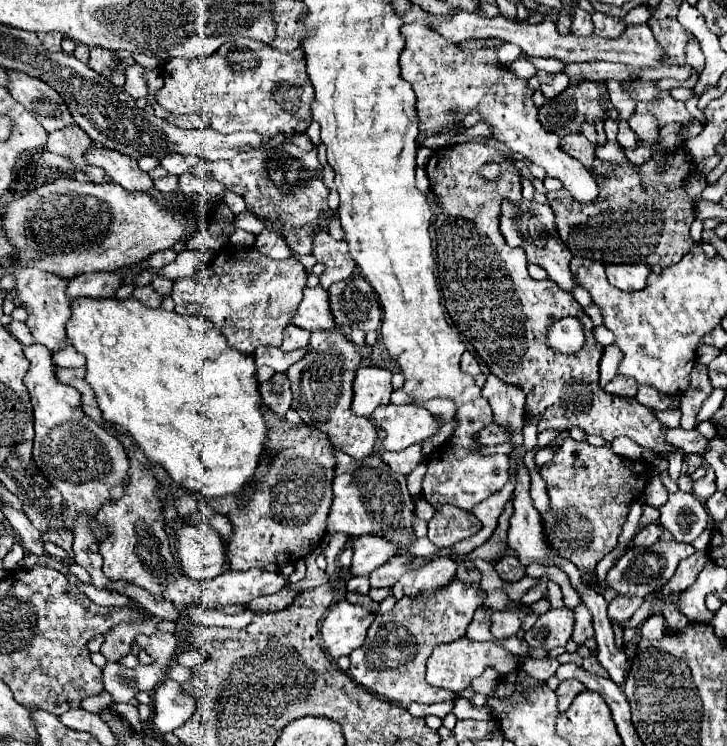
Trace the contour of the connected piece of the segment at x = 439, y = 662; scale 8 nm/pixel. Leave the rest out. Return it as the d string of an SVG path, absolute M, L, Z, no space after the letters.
M462 637L454 643L446 643L446 645L438 645L432 655L428 657L428 663L426 663L426 681L434 687L440 687L440 689L448 689L448 691L462 691L466 689L474 677L482 675L482 671L486 667L494 667L500 675L508 673L510 669L517 669L518 659L512 657L509 651L506 651L504 647L500 647L498 643L476 643L476 641L470 641L468 637Z

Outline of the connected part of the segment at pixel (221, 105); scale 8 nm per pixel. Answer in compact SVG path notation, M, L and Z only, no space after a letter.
M256 43L254 49L238 49L232 45L222 45L214 55L202 61L186 61L186 59L168 59L162 67L164 87L158 91L156 101L168 113L174 115L192 115L200 113L210 119L210 127L218 133L234 133L234 131L256 131L264 137L294 137L298 133L306 133L312 117L310 105L314 101L314 89L310 79L306 77L306 59L302 51L280 53L268 45Z

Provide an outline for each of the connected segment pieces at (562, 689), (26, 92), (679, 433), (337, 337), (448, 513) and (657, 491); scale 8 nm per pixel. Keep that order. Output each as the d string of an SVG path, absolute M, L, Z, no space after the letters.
M576 679L562 681L560 687L556 689L556 695L558 695L558 709L560 709L560 711L566 711L566 709L570 707L572 699L574 699L578 693L582 693L584 689L586 689L586 687L584 687L580 681L576 681Z
M8 71L6 89L18 103L22 103L42 123L42 127L48 133L64 129L66 125L74 123L70 111L66 109L64 99L58 95L58 91L54 91L44 81L30 77L26 73Z
M680 427L678 429L668 429L666 431L666 441L670 445L674 443L674 447L684 449L684 453L696 453L696 455L704 453L704 449L708 445L708 439L704 439L696 429L684 431Z
M336 329L332 331L318 331L310 337L310 353L304 355L302 361L290 367L286 373L292 385L294 401L292 409L300 415L300 419L320 429L328 435L332 445L346 455L350 455L356 461L364 461L372 455L374 443L376 443L376 427L370 419L362 419L354 413L350 413L350 401L352 401L352 383L356 377L356 369L360 367L360 353L354 349L354 345Z
M444 505L428 523L428 539L438 547L452 547L454 543L478 533L480 527L482 523L474 513L454 505Z
M654 473L652 479L648 481L646 489L644 489L644 503L658 509L658 507L662 507L666 501L668 501L668 491L666 491L666 487L662 485L658 473Z

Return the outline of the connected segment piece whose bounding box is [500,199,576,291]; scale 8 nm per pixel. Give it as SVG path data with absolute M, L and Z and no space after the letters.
M510 199L502 201L502 213L500 213L500 231L506 239L506 243L510 247L522 247L528 263L534 263L538 267L542 267L548 277L564 291L574 289L574 279L570 277L570 255L568 255L568 247L560 241L558 231L556 231L556 219L554 219L554 211L550 209L550 205L546 203L538 203L538 201L526 201L522 205L514 205Z

